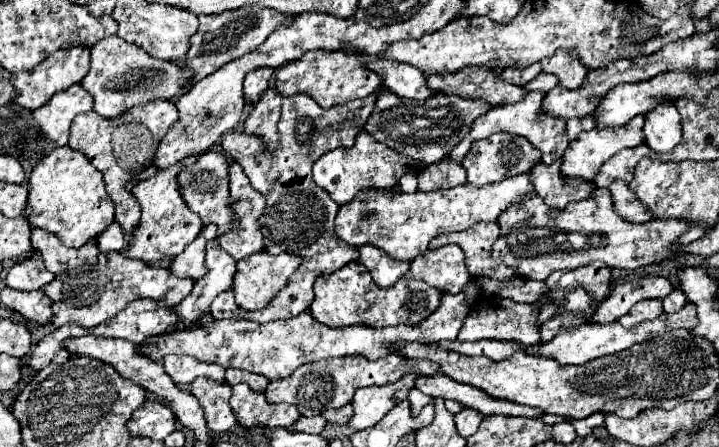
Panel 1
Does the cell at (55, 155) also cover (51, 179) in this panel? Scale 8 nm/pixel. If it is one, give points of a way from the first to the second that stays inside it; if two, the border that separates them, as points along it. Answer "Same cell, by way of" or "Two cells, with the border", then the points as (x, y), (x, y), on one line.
Same cell, by way of (49, 178)

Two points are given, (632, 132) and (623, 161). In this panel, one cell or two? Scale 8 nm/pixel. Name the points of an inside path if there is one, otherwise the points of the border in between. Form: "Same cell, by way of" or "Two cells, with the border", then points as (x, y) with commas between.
Two cells, with the border (594, 181), (602, 166), (610, 158), (613, 158), (614, 154), (626, 148), (635, 148), (645, 143)

